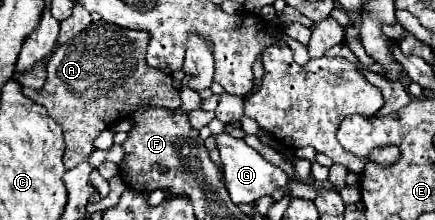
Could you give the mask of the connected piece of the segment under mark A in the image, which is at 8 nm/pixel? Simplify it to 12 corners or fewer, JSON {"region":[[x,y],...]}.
{"region":[[88,28],[54,50],[42,92],[64,166],[136,108],[182,106],[146,64],[148,32]]}

